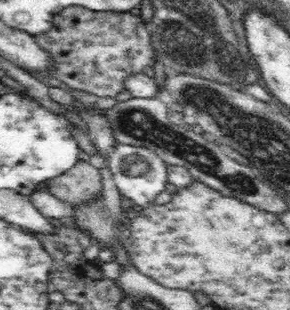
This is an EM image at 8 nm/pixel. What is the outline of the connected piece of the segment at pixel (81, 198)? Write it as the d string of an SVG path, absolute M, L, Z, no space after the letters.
M77 161L73 169L51 179L47 183L47 189L59 201L67 201L69 205L83 205L101 195L103 175L99 169L91 167L91 163Z

